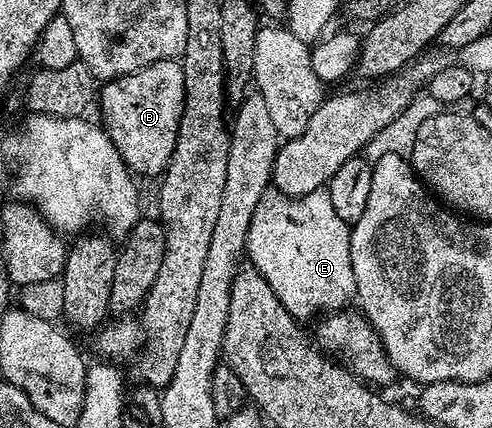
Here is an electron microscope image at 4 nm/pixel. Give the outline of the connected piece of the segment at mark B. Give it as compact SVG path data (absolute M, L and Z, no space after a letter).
M162 60L153 62L153 66L145 66L133 74L119 76L115 80L106 81L97 92L97 108L103 115L101 127L108 138L117 146L123 161L136 177L158 177L167 169L171 155L177 142L177 134L181 126L181 114L185 102L185 74L179 60Z

